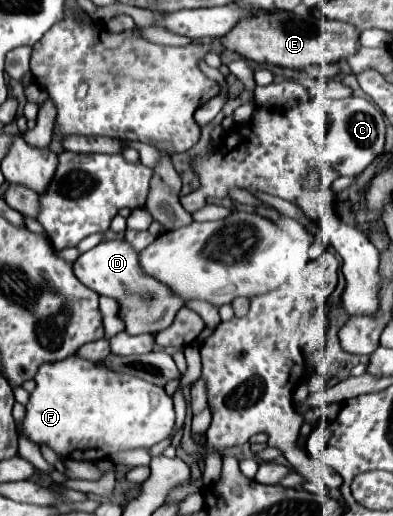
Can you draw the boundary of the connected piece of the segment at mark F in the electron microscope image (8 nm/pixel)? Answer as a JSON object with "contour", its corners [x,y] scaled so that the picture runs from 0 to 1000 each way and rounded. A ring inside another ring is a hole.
{"contour":[[[196,686],[109,705],[89,725],[94,752],[79,760],[69,779],[69,802],[59,814],[59,837],[89,860],[120,860],[150,880],[150,888],[176,891],[262,891],[277,880],[333,872],[333,868],[384,868],[389,860],[435,849],[445,837],[445,795],[435,767],[420,764],[415,752],[384,748],[359,733],[344,733],[318,721],[293,721],[252,702],[216,698]]]}

